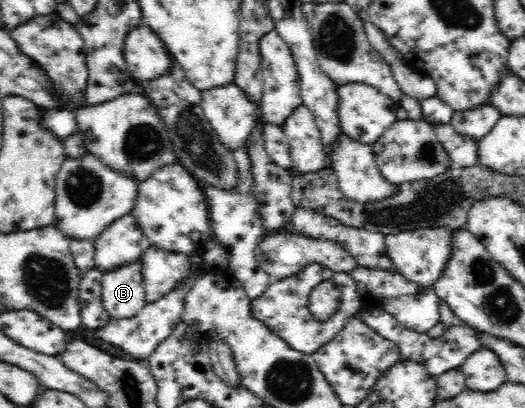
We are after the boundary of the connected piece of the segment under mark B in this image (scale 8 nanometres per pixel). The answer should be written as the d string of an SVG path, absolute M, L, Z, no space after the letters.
M140 261L105 272L101 285L103 306L112 319L130 319L148 305Z

